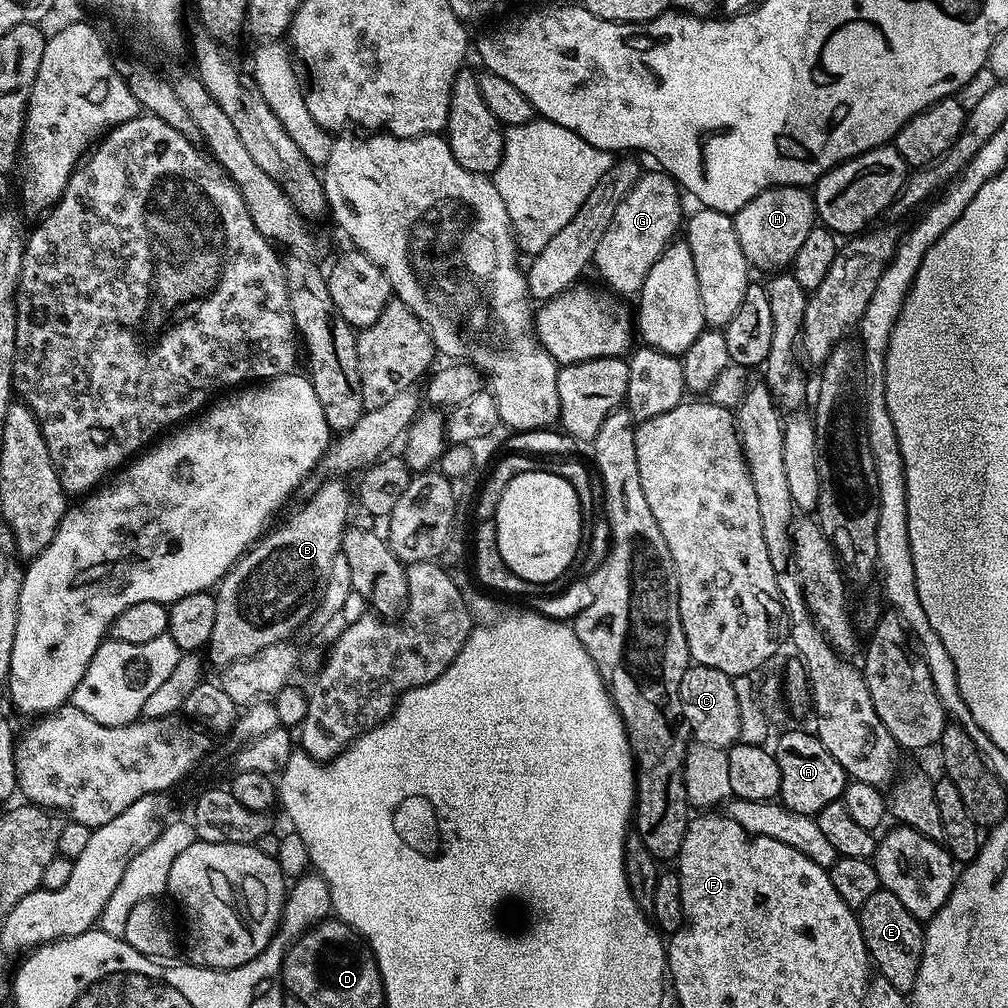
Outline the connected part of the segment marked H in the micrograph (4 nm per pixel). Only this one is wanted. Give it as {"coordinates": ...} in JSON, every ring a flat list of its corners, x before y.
{"coordinates":[[807,187,766,190,739,208,734,219,742,254,746,254,753,269,761,268,765,274,791,265,794,254,798,254,798,246,802,246,806,234,810,234,818,220,813,193]]}

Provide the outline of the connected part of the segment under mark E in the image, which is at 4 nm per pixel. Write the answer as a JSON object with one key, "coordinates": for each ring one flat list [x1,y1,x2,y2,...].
{"coordinates":[[883,890,876,892,858,910,862,938,868,947,868,954,875,971,894,986,894,990,911,993,918,978,918,966,922,962,925,925,916,919,894,894]]}

